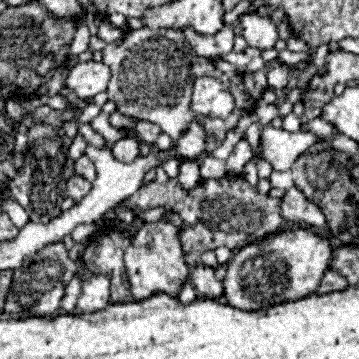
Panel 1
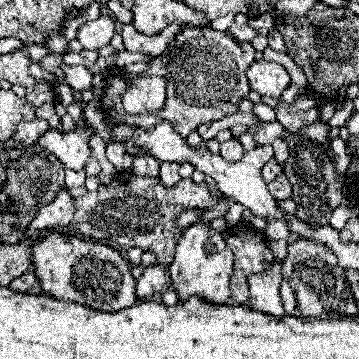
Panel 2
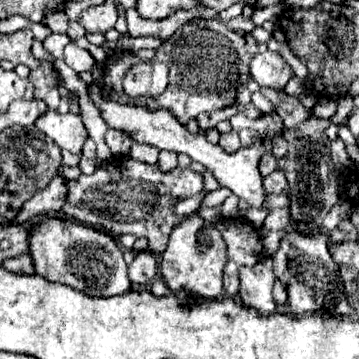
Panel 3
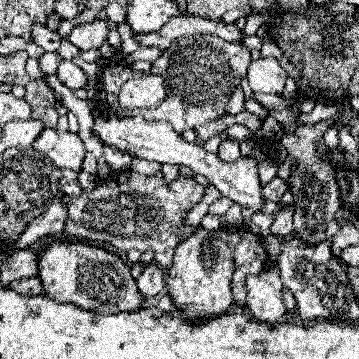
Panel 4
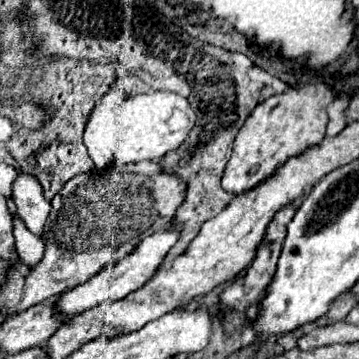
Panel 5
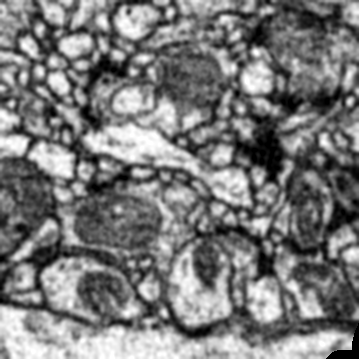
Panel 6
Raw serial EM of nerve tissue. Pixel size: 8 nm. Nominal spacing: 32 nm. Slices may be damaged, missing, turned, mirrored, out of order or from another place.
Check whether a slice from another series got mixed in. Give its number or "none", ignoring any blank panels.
5

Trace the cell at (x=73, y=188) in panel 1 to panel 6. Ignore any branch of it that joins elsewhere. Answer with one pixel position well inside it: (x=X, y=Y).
(x=269, y=195)

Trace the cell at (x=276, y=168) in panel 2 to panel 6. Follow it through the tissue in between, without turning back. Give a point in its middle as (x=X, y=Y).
(x=259, y=174)

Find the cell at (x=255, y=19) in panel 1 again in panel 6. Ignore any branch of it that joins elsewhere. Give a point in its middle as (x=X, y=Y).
(x=80, y=44)

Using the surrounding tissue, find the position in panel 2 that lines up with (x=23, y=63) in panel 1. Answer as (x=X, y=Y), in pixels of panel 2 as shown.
(x=335, y=63)

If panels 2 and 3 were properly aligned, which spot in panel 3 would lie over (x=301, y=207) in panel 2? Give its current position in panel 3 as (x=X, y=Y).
(x=297, y=202)

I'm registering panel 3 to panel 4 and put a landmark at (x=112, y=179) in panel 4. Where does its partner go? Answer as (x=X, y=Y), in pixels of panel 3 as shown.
(x=110, y=163)

